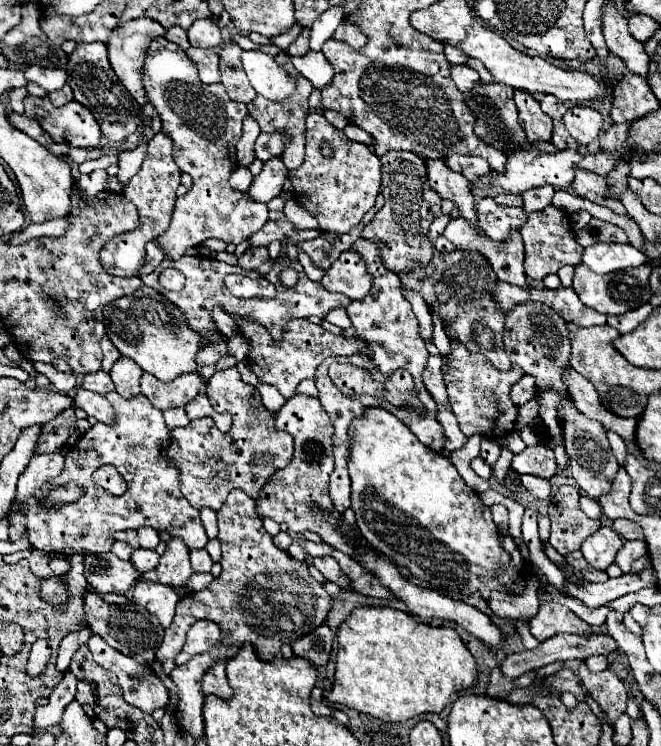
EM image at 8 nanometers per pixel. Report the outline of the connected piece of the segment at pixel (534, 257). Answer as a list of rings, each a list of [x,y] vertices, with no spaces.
[[[549,205],[539,213],[531,213],[527,217],[527,225],[521,229],[525,241],[525,275],[531,279],[543,279],[549,273],[557,273],[563,265],[579,265],[583,247],[575,241],[569,217],[565,211]]]

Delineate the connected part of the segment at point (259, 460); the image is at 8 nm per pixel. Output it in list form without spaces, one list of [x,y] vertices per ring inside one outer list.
[[[235,367],[217,371],[207,381],[207,397],[215,413],[231,413],[233,425],[229,433],[221,433],[211,417],[191,421],[187,427],[173,429],[165,457],[175,461],[181,471],[181,493],[195,507],[209,507],[219,511],[231,489],[245,491],[257,499],[271,473],[283,469],[293,457],[293,437],[275,429],[275,413],[267,411],[261,403],[257,387],[241,381]]]

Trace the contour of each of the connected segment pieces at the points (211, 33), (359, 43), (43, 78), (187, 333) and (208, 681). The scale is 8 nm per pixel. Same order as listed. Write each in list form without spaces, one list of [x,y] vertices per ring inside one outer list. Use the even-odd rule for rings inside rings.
[[[199,19],[189,27],[189,43],[193,47],[217,47],[221,45],[221,31],[211,19]]]
[[[343,21],[343,23],[337,27],[337,31],[333,33],[333,37],[335,37],[335,39],[339,39],[339,41],[345,41],[354,49],[363,47],[363,45],[365,45],[365,41],[367,41],[367,39],[365,39],[365,35],[363,35],[355,25],[351,25],[351,23],[347,23],[347,21]]]
[[[29,67],[29,71],[25,71],[25,77],[47,91],[61,89],[67,79],[65,69],[43,69],[43,67]]]
[[[141,287],[141,297],[129,295],[115,299],[103,311],[103,321],[107,337],[119,349],[121,355],[131,357],[143,371],[155,375],[159,381],[169,383],[183,373],[195,373],[197,367],[197,353],[203,349],[205,341],[195,333],[177,305],[167,301],[167,297],[159,295],[159,291],[151,287]]]
[[[217,661],[217,665],[205,673],[203,691],[205,691],[205,695],[215,695],[219,699],[233,697],[233,689],[229,687],[227,677],[225,677],[225,661]]]

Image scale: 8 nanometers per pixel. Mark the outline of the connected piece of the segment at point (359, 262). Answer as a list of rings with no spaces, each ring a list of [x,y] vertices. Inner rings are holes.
[[[345,251],[325,273],[321,285],[333,293],[343,293],[349,299],[363,299],[371,289],[373,277],[367,275],[367,265],[355,251]]]

